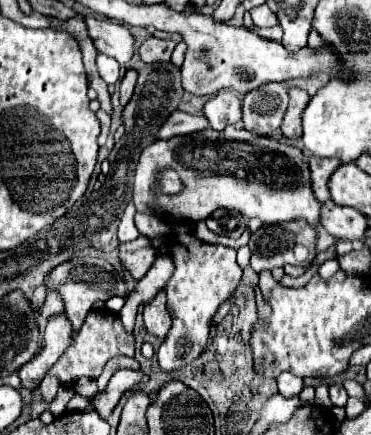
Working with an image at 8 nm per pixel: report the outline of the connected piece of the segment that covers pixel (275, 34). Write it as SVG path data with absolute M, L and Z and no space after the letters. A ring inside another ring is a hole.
M254 27L250 31L264 37L266 40L272 40L278 43L282 42L283 30L280 27L272 27L272 29L258 29Z

